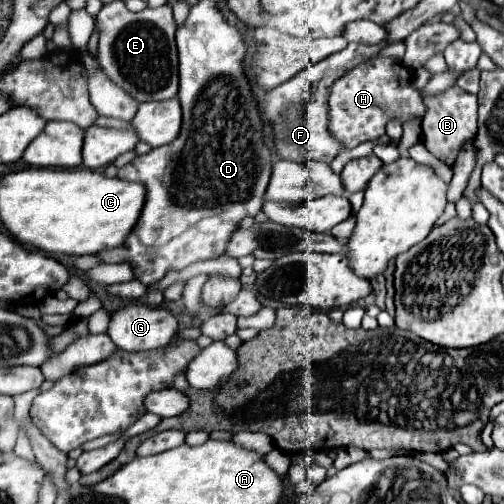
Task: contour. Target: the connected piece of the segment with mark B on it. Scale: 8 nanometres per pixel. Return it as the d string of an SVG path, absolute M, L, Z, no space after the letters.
M450 87L446 93L442 93L438 97L424 99L424 103L428 107L428 111L424 115L424 121L422 121L424 145L434 157L442 159L452 169L460 149L476 137L476 131L478 131L476 129L478 99L476 99L476 95L472 95L468 91L462 91L460 87Z

